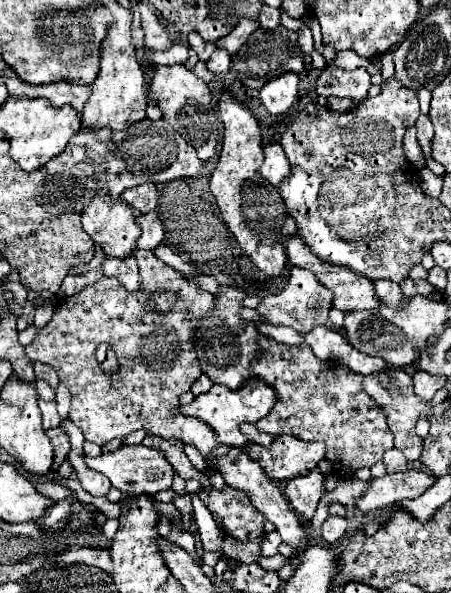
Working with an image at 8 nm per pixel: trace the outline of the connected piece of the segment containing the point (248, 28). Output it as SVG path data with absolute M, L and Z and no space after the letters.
M243 17L243 21L239 21L239 25L237 25L229 35L225 35L221 41L217 41L215 45L227 49L229 53L237 53L239 47L247 41L247 37L249 37L255 29L259 29L259 21L253 21L253 19Z

